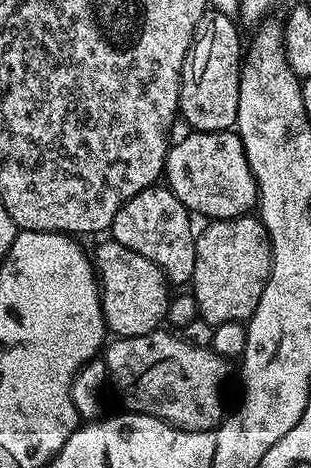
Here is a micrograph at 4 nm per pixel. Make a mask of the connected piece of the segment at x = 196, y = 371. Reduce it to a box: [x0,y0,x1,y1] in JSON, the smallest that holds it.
[103,329,230,431]

